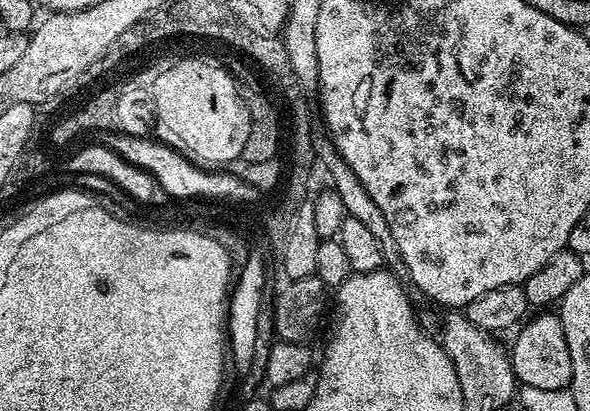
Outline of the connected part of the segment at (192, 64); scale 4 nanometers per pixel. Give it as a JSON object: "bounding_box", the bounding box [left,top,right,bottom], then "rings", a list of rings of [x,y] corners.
{"bounding_box":[149,57,249,167],"rings":[[[187,57],[161,70],[151,85],[149,96],[153,113],[155,109],[154,124],[159,124],[158,136],[166,144],[174,145],[200,167],[227,167],[230,161],[238,162],[243,156],[245,139],[249,136],[249,115],[239,91],[240,86],[235,85],[234,79],[221,66],[211,66],[209,62],[198,61],[195,57]]]}

